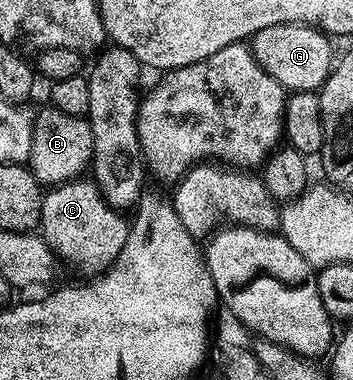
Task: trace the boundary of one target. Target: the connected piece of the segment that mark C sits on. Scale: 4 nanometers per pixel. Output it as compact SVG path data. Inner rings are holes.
M76 178L63 184L54 185L43 196L39 232L40 235L45 237L49 247L64 263L66 260L67 263L74 264L81 272L101 274L117 259L129 237L130 221L128 219L124 220L121 216L124 215L106 202L104 195L92 179Z

